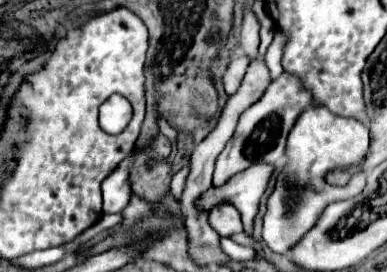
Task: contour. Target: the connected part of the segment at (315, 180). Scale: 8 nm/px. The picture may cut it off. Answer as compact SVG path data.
M308 107L300 113L298 123L294 123L294 127L288 135L288 149L286 149L288 163L276 177L276 189L268 199L268 207L266 207L266 215L264 215L262 237L274 253L288 253L302 239L302 235L306 231L310 231L310 227L316 223L316 219L320 217L320 213L324 211L324 207L328 203L340 201L340 199L350 199L364 189L366 173L356 173L346 187L332 187L324 181L324 177L334 167L348 167L352 163L360 163L364 159L364 155L368 153L368 143L370 143L368 129L358 119L342 119L340 115L332 115L332 111L328 111L328 107Z

